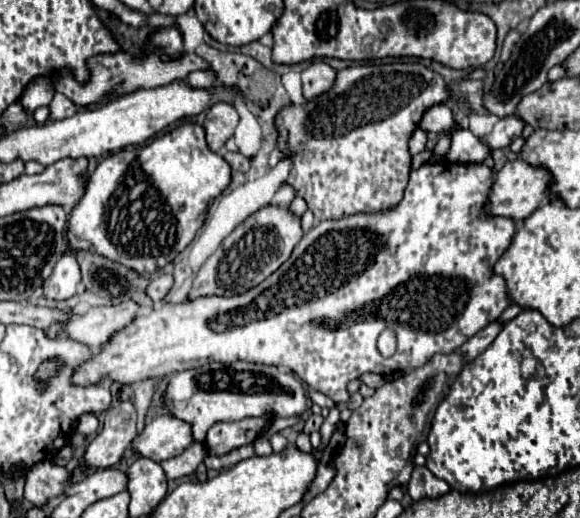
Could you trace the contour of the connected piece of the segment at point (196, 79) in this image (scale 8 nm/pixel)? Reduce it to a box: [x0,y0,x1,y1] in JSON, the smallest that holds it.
[187,71,215,89]

